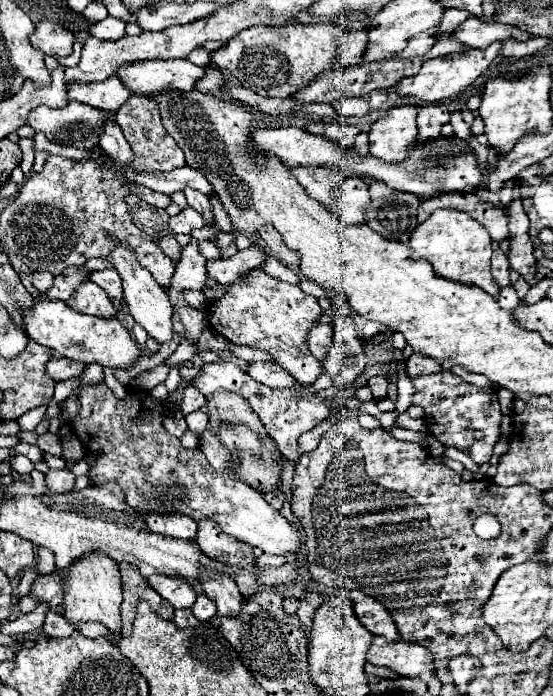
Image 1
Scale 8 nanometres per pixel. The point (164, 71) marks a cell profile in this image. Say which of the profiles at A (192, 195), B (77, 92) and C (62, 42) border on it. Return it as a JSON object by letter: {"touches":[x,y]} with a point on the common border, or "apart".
{"A":"apart","B":{"touches":[124,84]},"C":"apart"}

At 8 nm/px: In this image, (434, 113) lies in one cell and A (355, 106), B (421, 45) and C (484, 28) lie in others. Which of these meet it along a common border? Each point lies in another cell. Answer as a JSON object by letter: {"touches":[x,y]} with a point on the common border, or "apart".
{"A":"apart","B":"apart","C":"apart"}

